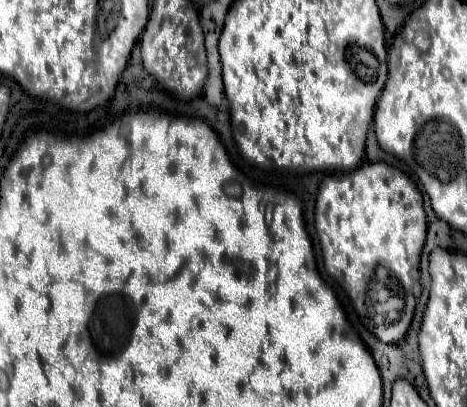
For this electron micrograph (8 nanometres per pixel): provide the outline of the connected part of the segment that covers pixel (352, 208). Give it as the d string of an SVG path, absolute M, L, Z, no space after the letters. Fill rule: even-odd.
M383 161L363 163L351 173L329 175L317 193L315 229L321 241L325 269L347 291L361 323L381 343L397 345L411 325L417 299L423 291L419 283L419 261L427 235L427 219L423 195L417 185L403 171Z

